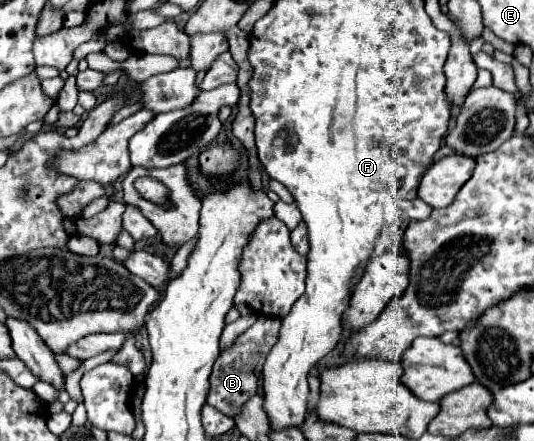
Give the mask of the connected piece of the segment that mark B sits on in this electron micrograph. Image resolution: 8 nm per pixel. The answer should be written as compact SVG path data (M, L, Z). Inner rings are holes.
M259 317L257 323L253 327L249 327L235 343L231 349L223 351L219 355L219 359L213 365L213 373L211 373L211 389L209 389L209 397L207 403L211 407L215 407L217 411L225 413L227 417L233 417L241 411L241 405L255 395L257 391L257 379L261 375L261 367L263 361L267 357L267 353L271 351L271 347L275 345L275 339L279 339L279 327L281 327L281 319L267 319L267 317Z

